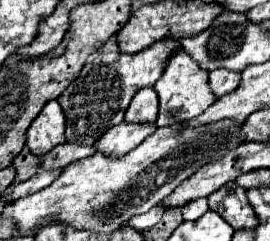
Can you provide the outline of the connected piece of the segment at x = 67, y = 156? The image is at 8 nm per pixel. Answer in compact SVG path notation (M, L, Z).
M62 143L58 147L54 147L54 151L44 155L44 161L40 165L40 169L54 169L54 167L66 167L78 159L90 157L92 153L96 153L96 147L92 145L78 145L78 143Z

